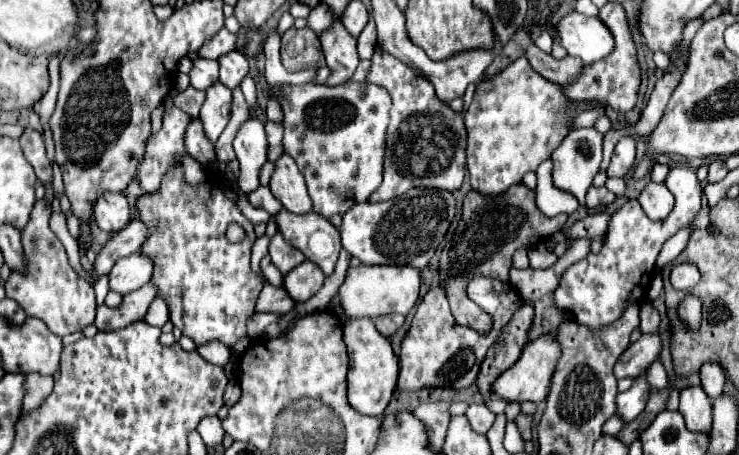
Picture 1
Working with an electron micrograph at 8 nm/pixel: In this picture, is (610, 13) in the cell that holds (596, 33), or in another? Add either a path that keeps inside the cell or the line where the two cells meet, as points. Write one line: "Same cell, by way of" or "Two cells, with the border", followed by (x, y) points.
Two cells, with the border (584, 65), (604, 60), (615, 47), (611, 31), (597, 17)

